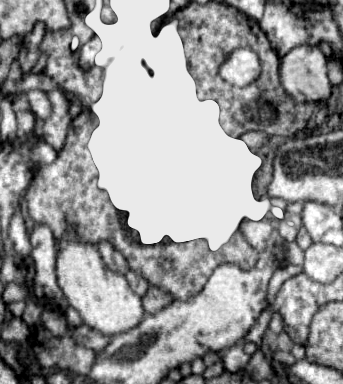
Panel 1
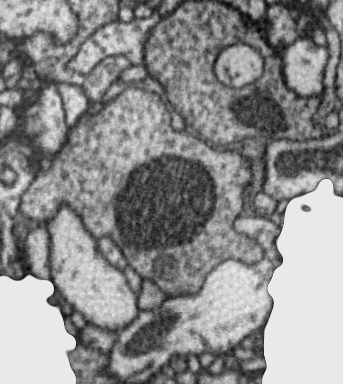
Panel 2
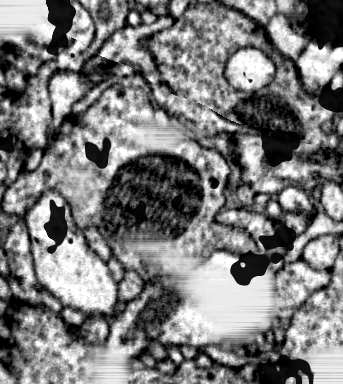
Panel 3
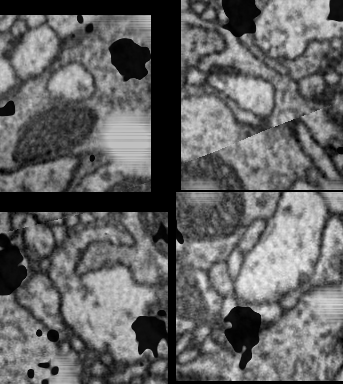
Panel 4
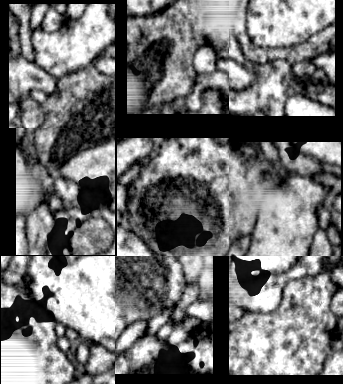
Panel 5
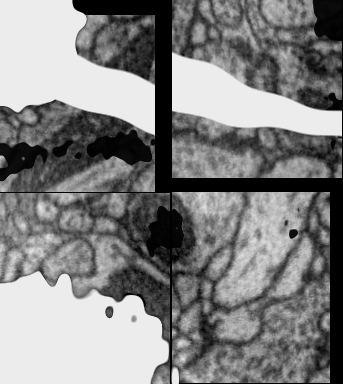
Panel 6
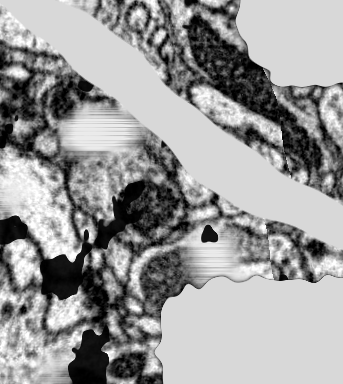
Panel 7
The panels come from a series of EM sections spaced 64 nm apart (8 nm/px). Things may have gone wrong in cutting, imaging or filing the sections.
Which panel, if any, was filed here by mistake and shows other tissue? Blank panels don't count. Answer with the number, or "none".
none

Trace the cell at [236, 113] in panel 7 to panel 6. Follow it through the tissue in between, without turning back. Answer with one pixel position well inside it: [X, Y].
[101, 179]

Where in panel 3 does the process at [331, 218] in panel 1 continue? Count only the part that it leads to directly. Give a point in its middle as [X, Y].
[292, 199]

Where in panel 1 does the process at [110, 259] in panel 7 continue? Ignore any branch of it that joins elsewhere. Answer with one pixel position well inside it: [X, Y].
[154, 300]

